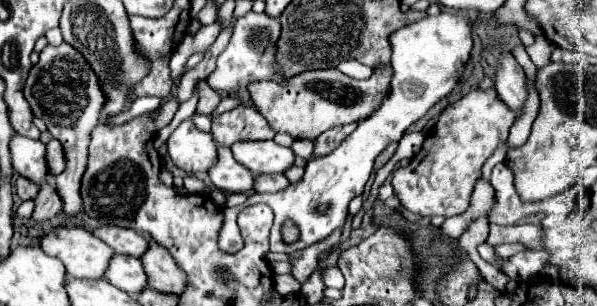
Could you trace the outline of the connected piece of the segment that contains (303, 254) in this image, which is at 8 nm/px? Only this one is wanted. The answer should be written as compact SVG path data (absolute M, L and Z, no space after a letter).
M341 228L335 230L331 236L327 236L327 238L321 240L321 242L317 242L317 244L313 244L313 246L309 246L309 248L303 248L303 250L299 250L299 252L293 252L293 254L291 254L293 276L303 284L303 282L311 276L311 272L317 268L319 258L321 258L325 252L329 252L329 250L339 242L339 238L341 238Z

